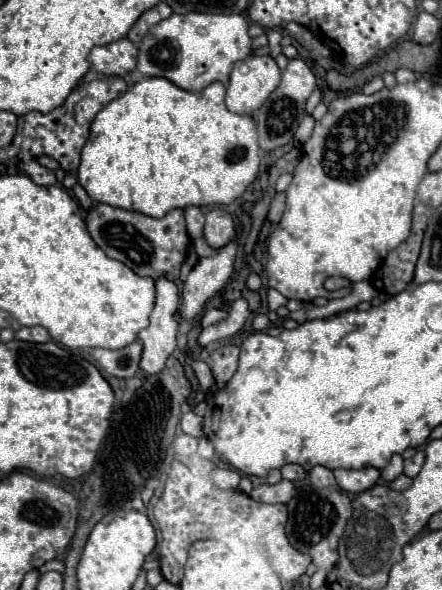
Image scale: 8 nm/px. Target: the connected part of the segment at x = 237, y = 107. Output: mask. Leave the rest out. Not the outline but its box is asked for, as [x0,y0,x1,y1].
[227,54,281,114]

